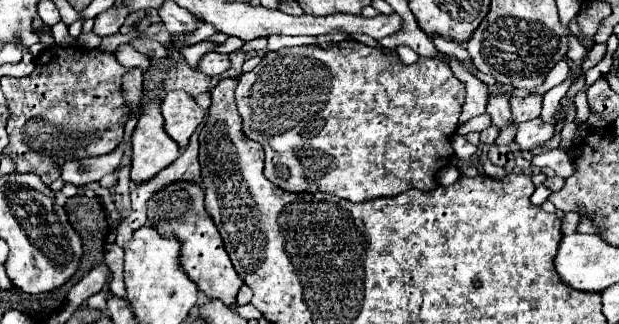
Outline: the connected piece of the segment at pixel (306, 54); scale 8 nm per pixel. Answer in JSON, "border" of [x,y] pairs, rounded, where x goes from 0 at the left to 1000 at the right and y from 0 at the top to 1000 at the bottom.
{"border":[[[574,123],[551,130],[538,148],[522,154],[519,142],[477,142],[477,148],[457,148],[447,160],[431,160],[405,222],[396,222],[386,235],[386,259],[380,278],[383,333],[393,364],[393,414],[412,438],[418,438],[428,463],[428,543],[454,586],[464,593],[528,593],[535,605],[557,611],[564,623],[590,623],[616,605],[638,605],[661,580],[677,586],[700,586],[706,580],[706,525],[719,512],[722,488],[732,475],[729,457],[729,420],[735,414],[738,370],[745,352],[745,321],[751,309],[751,259],[738,247],[729,222],[729,210],[703,179],[677,179],[667,204],[648,198],[641,173],[625,173],[612,148],[590,142]]]}

